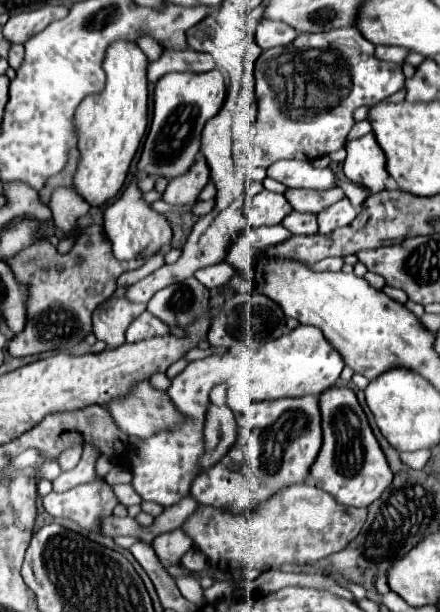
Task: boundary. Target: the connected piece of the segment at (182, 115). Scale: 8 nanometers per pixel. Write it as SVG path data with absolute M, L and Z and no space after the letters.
M219 70L203 74L171 72L155 84L153 100L153 120L141 150L137 170L147 176L163 176L171 180L189 172L195 156L201 152L201 130L225 102L225 80Z

